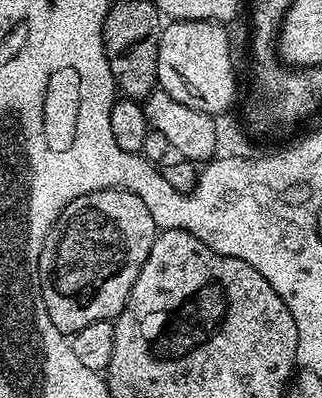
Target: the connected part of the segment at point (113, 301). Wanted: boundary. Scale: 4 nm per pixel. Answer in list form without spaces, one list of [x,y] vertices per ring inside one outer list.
[[[125,188],[89,192],[70,203],[48,234],[38,263],[42,297],[44,306],[48,306],[52,326],[61,332],[73,334],[84,330],[84,326],[92,326],[92,322],[117,320],[128,302],[128,294],[132,294],[132,286],[136,286],[136,278],[148,258],[148,250],[152,250],[155,235],[156,229],[152,214],[148,214],[148,206],[144,206],[136,194]]]

